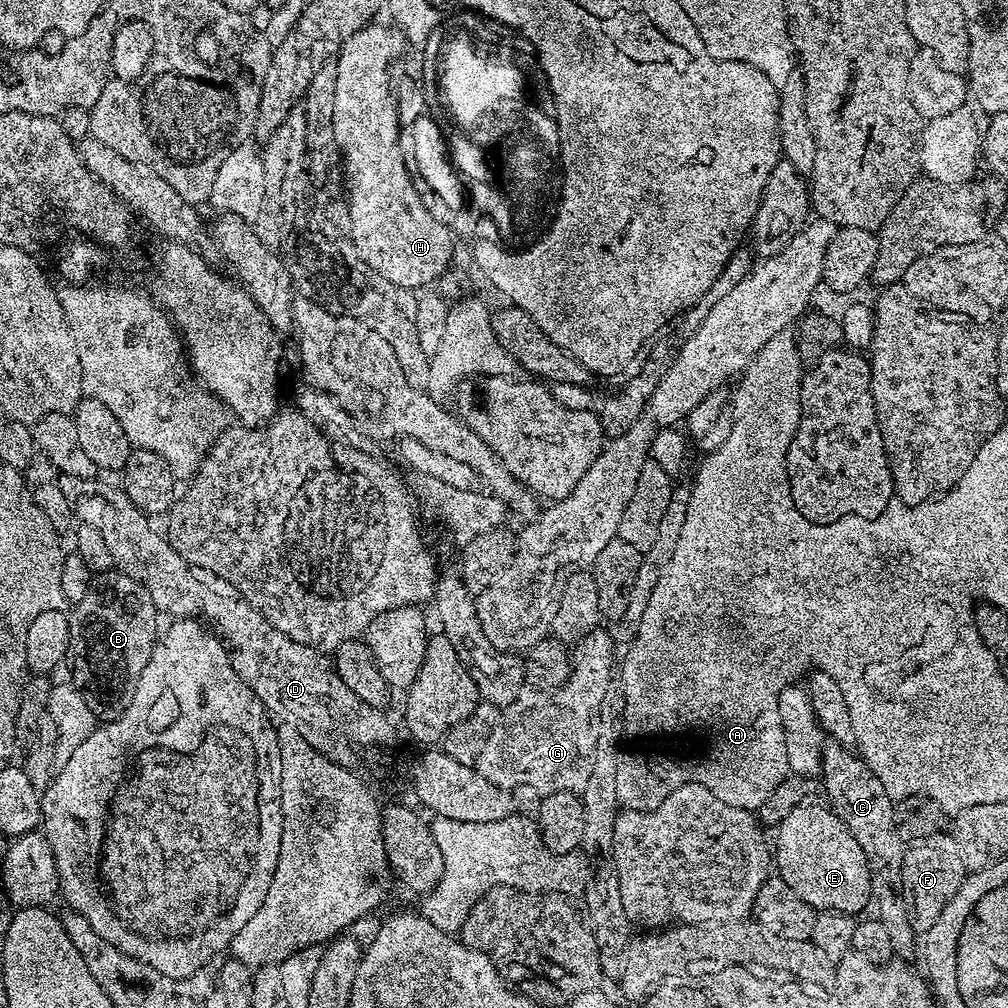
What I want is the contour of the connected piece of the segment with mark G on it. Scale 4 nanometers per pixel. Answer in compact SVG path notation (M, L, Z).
M600 626L579 637L571 648L568 681L551 693L552 700L546 701L545 704L536 704L533 708L518 713L516 721L500 720L489 727L485 752L480 756L479 763L488 764L487 777L494 788L501 790L525 788L526 791L533 792L533 797L539 798L559 792L579 794L586 786L586 778L590 778L590 766L594 762L593 716L600 702L601 692L610 687L608 678L614 674L614 668L612 672L614 649L609 633Z

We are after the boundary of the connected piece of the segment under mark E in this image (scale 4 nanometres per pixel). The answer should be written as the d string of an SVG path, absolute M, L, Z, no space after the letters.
M805 803L798 807L788 815L775 829L776 836L776 856L774 852L774 868L778 871L779 879L786 882L786 886L790 886L790 890L794 890L794 894L798 894L798 898L802 898L802 902L806 902L810 907L816 909L817 912L841 912L850 917L855 917L856 912L860 912L864 907L870 904L870 870L866 866L866 854L862 854L858 842L854 842L854 837L850 835L850 830L846 830L846 826L842 826L842 822L838 822L836 815L832 813L832 809L827 806Z

